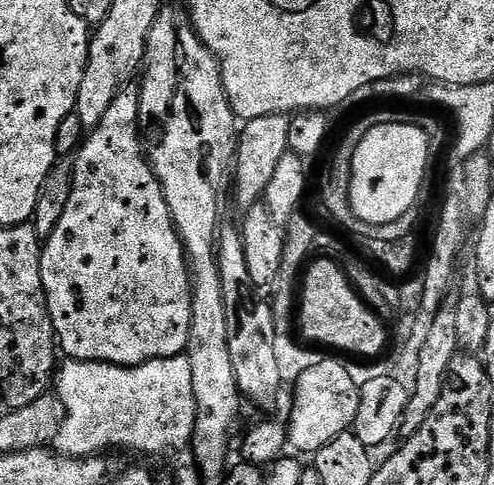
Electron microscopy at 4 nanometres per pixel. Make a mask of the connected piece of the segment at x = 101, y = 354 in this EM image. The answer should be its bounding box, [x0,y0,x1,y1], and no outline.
[42,87,192,365]

